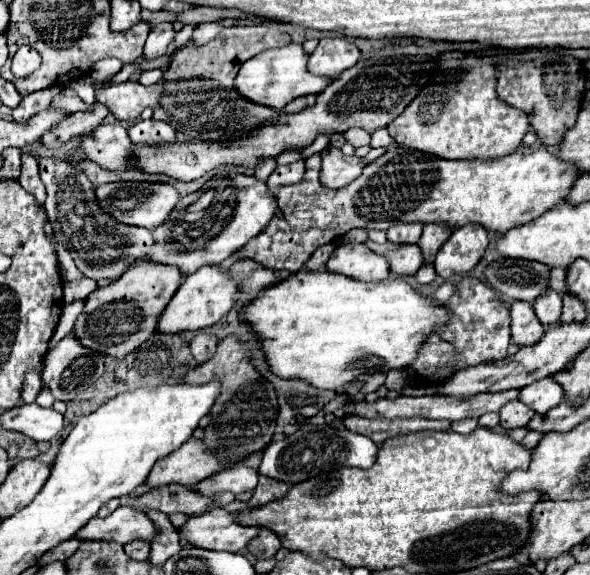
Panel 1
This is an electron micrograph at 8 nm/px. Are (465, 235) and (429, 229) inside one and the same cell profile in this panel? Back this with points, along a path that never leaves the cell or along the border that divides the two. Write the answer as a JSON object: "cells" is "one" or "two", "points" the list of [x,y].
{"cells":"two","points":[[433,263],[435,257],[437,256],[437,253],[440,251],[440,248],[448,241],[448,238],[450,238],[450,236],[452,235],[453,229]]}

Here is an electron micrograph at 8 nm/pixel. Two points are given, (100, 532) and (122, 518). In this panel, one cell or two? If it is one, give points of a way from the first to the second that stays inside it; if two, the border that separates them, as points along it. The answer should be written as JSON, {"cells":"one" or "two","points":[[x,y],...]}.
{"cells":"one","points":[[111,525]]}

